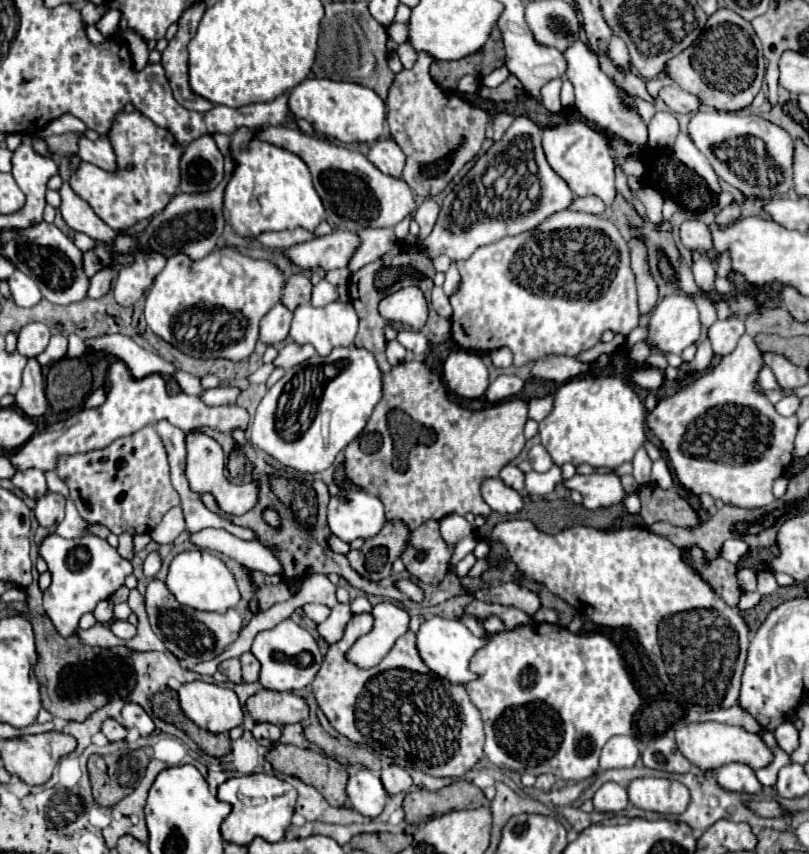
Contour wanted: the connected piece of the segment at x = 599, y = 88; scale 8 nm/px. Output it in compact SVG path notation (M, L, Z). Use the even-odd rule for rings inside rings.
M577 39L563 51L563 57L567 61L567 79L575 87L575 107L579 109L579 113L599 127L607 127L623 139L643 145L647 141L647 127L641 115L623 107L623 103L619 101L619 87L601 71L597 55L581 39Z

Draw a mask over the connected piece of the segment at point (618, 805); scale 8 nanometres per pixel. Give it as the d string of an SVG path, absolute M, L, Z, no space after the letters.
M605 783L593 795L593 807L599 813L623 811L627 807L627 789L617 783Z

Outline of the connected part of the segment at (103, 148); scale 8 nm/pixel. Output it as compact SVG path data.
M81 137L79 139L79 157L105 171L117 171L117 157L115 157L113 145L105 137L99 137L97 141L89 141L87 137Z

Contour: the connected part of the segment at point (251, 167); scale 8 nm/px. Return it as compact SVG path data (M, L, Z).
M239 127L231 135L229 149L235 169L231 171L225 187L225 209L229 213L231 227L243 237L257 237L263 231L285 231L297 227L313 233L323 221L325 209L313 187L309 167L299 155L261 141L257 131L263 129Z

